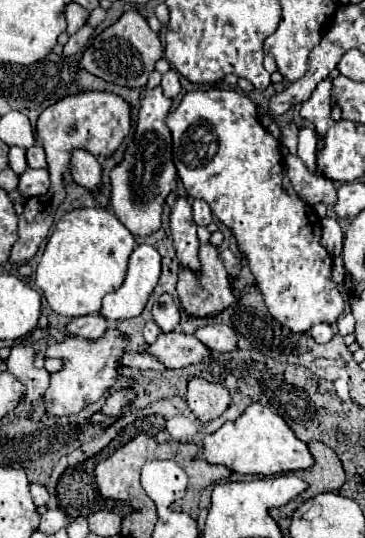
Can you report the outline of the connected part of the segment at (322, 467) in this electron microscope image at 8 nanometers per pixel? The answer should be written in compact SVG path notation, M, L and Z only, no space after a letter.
M309 442L307 446L309 446L309 452L315 458L315 466L311 466L307 470L299 470L297 476L301 480L309 482L309 488L303 494L299 494L297 498L293 498L289 504L285 504L283 508L271 510L271 516L275 520L291 516L303 502L307 502L309 498L313 498L317 494L337 492L345 482L345 470L343 470L341 460L335 454L335 450L325 446L323 442Z

